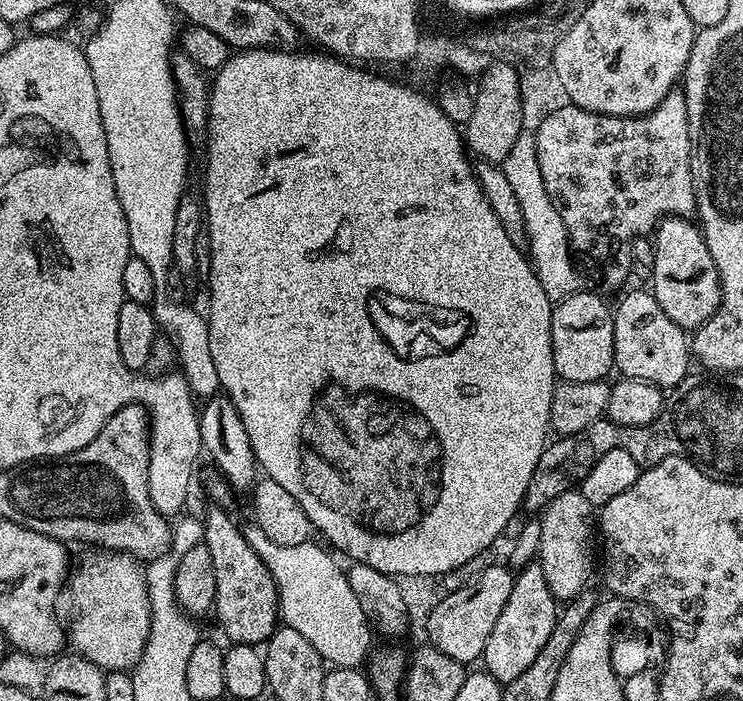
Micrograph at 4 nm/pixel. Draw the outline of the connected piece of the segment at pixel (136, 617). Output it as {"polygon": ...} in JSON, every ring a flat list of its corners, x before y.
{"polygon":[[97,547,88,550,80,565,71,569,62,589,62,620,71,651,109,672,136,667,150,630,150,606,144,564,128,552]]}

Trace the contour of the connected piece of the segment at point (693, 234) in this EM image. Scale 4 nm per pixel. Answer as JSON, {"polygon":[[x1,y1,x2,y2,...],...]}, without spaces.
{"polygon":[[669,216,667,220,661,220,656,225,651,242,655,251,654,268,650,279,652,296,658,302,658,306,666,310,666,318,670,318,680,328,685,330,701,328,720,305,718,270,714,266,714,258,710,258,710,250,704,241,704,233,691,219]]}

